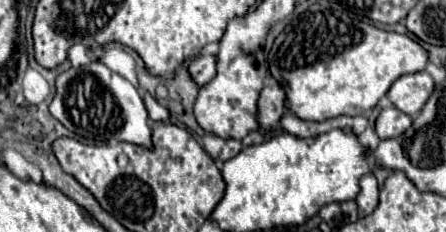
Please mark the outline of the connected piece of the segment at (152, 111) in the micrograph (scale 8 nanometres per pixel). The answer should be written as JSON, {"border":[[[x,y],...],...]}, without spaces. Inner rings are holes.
{"border":[[[147,95],[147,97],[145,97],[145,107],[147,107],[149,117],[151,117],[153,121],[163,121],[163,123],[169,123],[169,119],[171,119],[169,111],[167,111],[163,105],[159,105],[159,103],[155,101],[155,97]]]}

